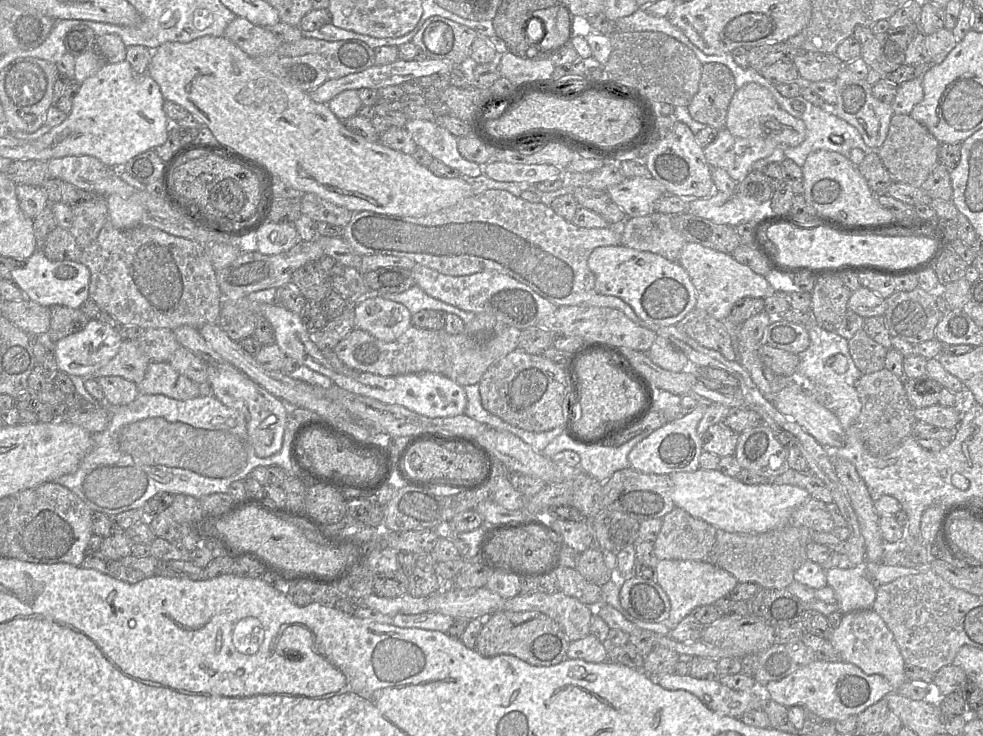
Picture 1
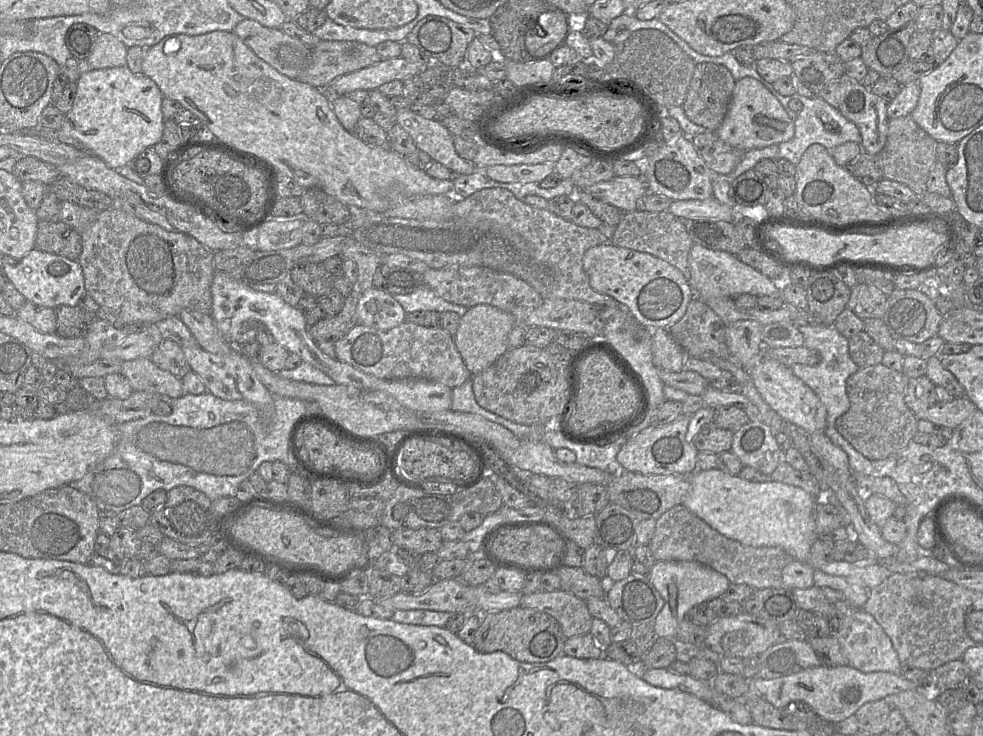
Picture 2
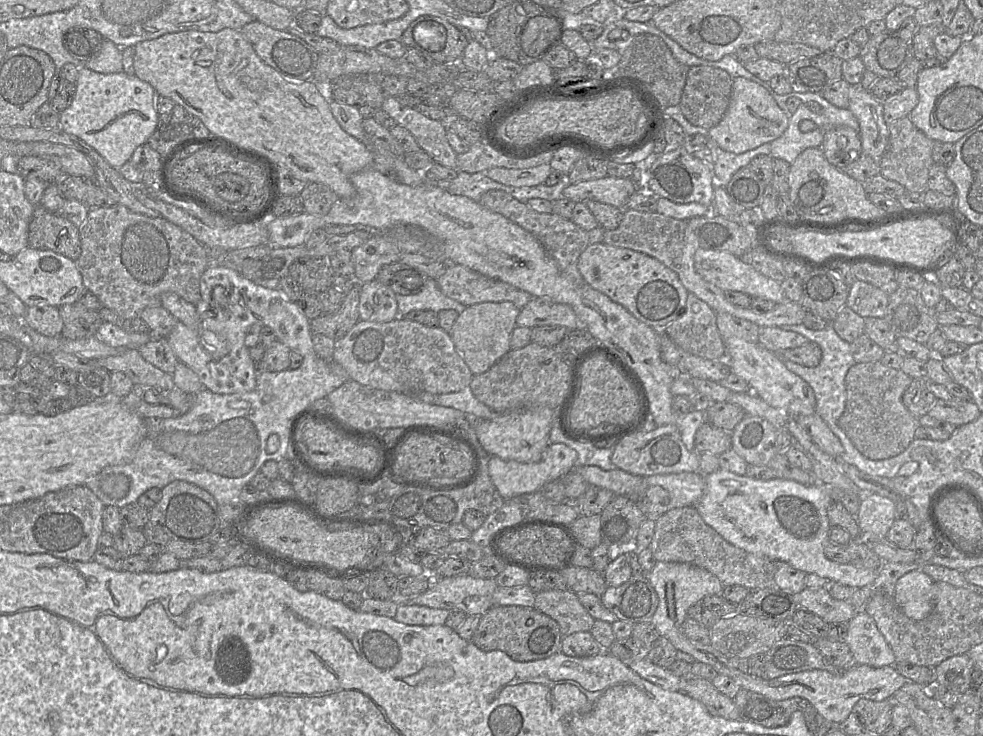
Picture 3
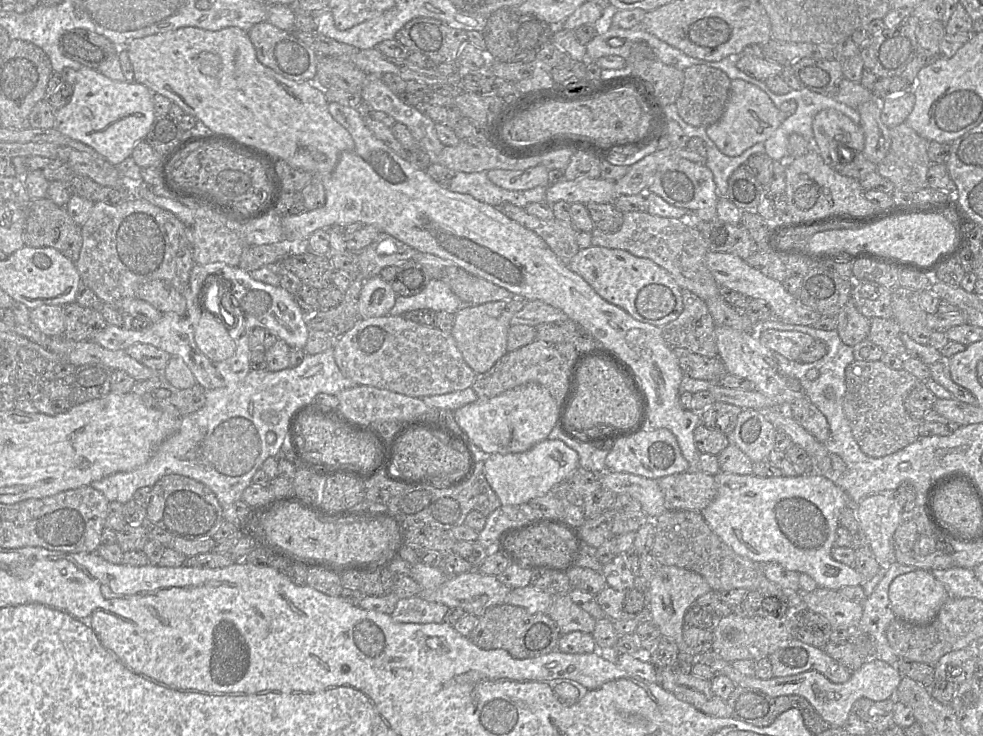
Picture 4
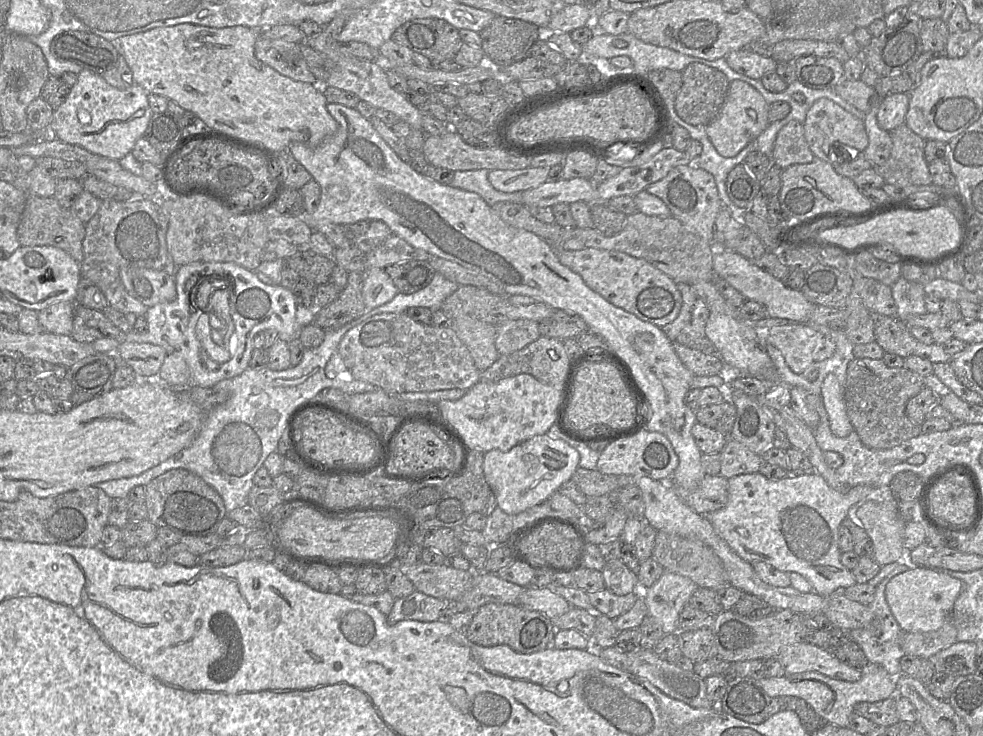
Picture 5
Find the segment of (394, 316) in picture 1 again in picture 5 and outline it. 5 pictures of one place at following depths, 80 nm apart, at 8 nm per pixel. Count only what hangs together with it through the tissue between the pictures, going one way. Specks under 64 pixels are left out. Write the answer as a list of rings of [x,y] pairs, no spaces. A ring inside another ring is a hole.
[[[367,269],[364,275],[362,297],[366,310],[388,303],[398,293],[385,269]]]

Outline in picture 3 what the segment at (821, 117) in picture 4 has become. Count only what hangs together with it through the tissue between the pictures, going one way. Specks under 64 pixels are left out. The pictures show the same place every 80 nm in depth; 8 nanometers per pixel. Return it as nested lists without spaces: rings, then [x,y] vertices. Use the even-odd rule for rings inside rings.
[[[841,125],[825,132],[821,148],[827,160],[836,168],[843,168],[862,152],[859,132]]]

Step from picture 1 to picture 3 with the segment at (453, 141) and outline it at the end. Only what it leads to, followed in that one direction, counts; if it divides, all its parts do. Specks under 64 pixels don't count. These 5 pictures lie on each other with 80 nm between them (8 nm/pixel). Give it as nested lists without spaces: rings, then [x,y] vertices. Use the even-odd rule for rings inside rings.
[[[386,95],[380,109],[414,136],[419,147],[431,157],[432,162],[456,169],[458,154],[447,140],[445,122],[428,118],[415,108],[402,105],[396,97],[390,95]]]

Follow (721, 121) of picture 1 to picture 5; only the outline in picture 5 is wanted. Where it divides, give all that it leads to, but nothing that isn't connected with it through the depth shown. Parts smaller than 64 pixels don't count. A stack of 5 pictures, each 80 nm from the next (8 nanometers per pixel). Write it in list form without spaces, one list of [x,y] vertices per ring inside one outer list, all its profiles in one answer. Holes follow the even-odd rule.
[[[691,63],[682,72],[682,86],[678,91],[674,107],[677,114],[691,125],[708,125],[719,113],[730,85],[726,75],[711,66]]]

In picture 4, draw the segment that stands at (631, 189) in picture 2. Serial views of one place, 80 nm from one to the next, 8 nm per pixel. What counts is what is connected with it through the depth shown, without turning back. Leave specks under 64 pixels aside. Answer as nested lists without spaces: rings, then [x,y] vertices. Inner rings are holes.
[[[598,177],[550,184],[546,187],[545,201],[549,204],[557,201],[584,205],[589,202],[604,204],[613,203],[616,197],[614,182]]]

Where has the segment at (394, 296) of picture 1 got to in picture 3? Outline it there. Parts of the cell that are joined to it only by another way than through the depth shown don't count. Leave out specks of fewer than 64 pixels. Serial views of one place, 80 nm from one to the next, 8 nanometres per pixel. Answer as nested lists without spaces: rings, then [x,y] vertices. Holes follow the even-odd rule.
[[[428,278],[423,289],[415,295],[403,296],[395,294],[397,302],[396,320],[405,318],[411,311],[431,310],[436,313],[442,310],[454,310],[458,314],[466,309],[463,304],[445,296],[436,282]]]

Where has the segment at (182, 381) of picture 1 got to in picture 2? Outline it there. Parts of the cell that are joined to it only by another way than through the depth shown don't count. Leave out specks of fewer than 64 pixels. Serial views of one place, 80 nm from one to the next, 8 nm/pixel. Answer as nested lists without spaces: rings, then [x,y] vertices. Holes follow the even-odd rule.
[[[136,358],[123,362],[121,374],[130,382],[135,391],[149,391],[167,395],[172,398],[180,398],[185,395],[180,378],[167,370],[159,368],[150,358]]]

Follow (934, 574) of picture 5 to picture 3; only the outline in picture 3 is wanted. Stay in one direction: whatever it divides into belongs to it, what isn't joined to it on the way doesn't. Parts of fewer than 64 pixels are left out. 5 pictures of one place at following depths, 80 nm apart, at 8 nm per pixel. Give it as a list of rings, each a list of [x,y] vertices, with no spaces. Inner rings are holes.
[[[921,570],[906,573],[896,582],[895,602],[910,619],[922,620],[934,608],[934,584],[934,580]]]

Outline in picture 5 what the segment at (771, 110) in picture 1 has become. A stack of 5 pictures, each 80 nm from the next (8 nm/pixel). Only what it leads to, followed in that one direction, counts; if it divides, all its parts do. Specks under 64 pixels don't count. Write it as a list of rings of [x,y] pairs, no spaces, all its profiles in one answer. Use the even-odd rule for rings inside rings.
[[[745,81],[730,82],[725,101],[718,115],[706,125],[706,134],[716,151],[725,158],[736,156],[754,141],[769,124],[769,104],[753,86]]]

